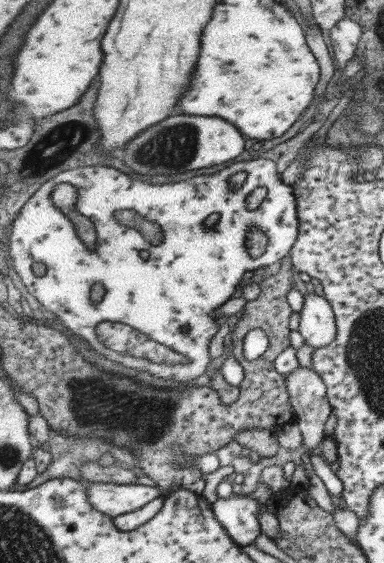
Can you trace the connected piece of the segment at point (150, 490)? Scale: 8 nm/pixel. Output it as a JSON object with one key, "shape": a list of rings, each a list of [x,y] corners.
{"shape":[[[149,481],[138,484],[90,483],[90,502],[103,513],[119,517],[145,507],[163,495],[163,489]]]}

